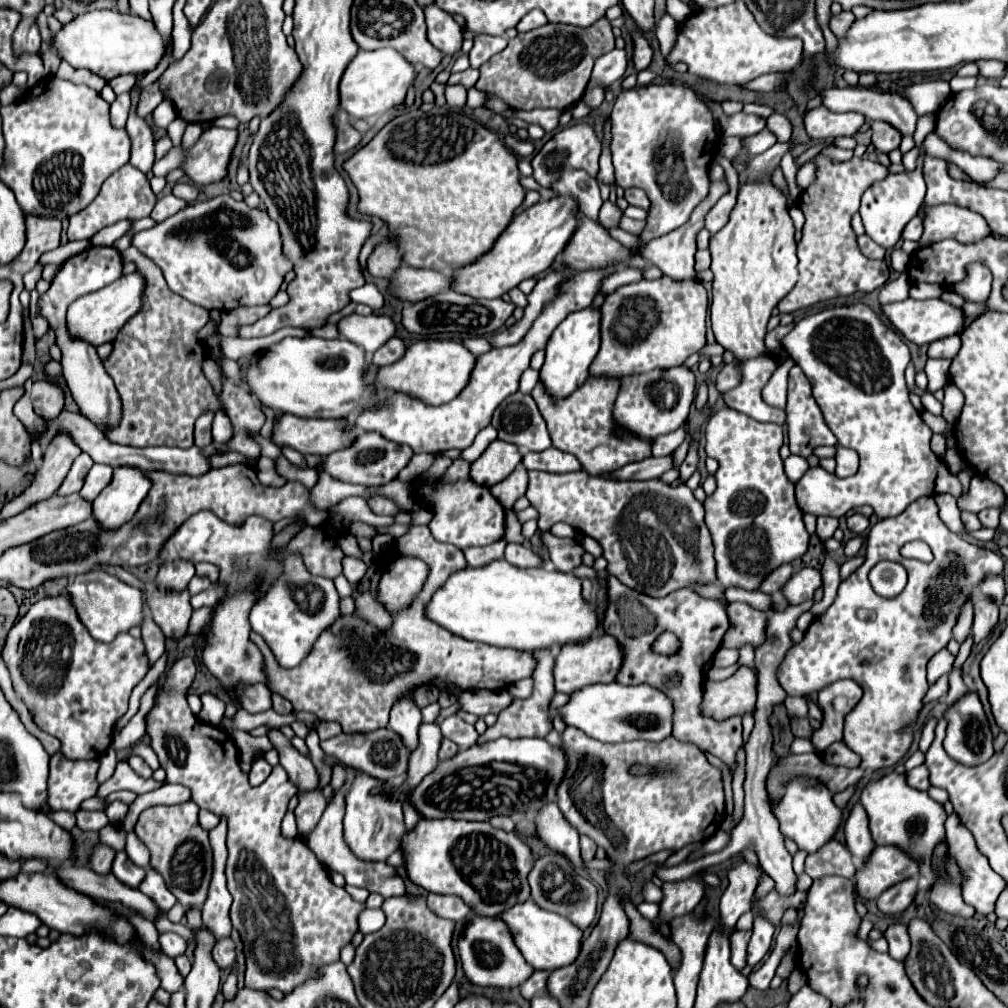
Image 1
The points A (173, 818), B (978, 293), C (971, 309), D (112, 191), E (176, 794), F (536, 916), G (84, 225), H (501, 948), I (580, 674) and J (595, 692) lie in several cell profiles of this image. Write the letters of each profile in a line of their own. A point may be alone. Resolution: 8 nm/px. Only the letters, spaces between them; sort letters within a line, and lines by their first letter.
A
B
C
D G
E
F
H
I
J

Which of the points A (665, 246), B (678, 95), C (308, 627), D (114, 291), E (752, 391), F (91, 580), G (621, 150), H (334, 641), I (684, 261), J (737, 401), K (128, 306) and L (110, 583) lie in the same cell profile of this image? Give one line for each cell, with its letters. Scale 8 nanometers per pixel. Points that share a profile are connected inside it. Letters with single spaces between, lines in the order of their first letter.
A I
B G
C
D K
E J
F L
H

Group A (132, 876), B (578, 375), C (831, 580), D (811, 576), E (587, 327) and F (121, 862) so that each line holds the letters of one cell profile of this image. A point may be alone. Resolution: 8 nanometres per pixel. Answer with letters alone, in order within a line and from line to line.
A F
B E
C
D

